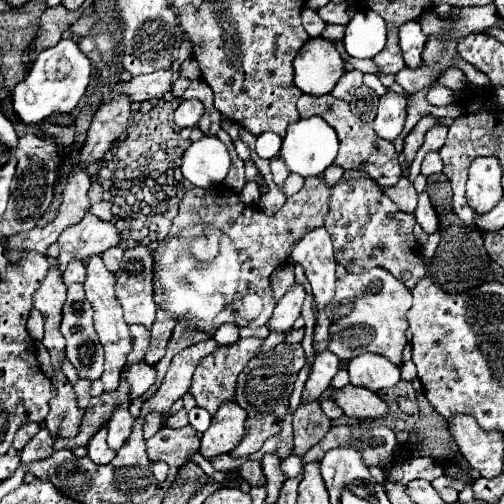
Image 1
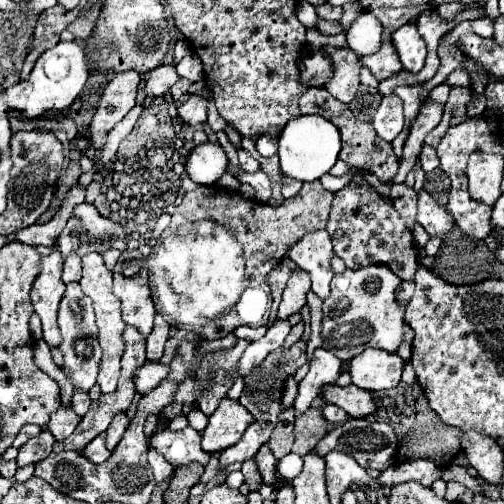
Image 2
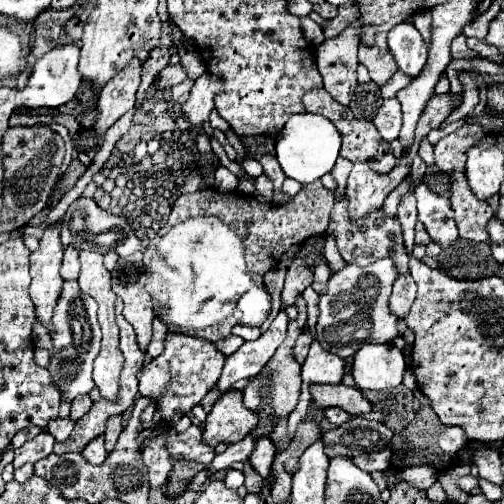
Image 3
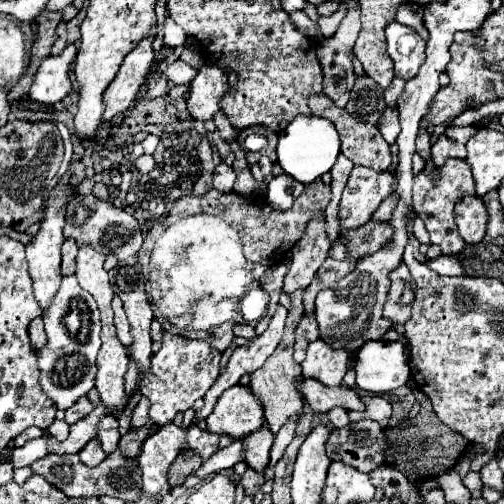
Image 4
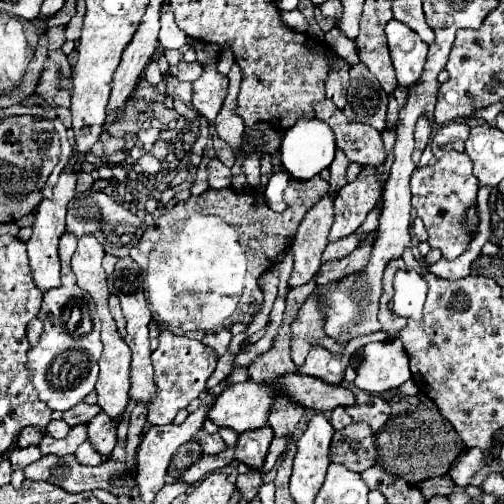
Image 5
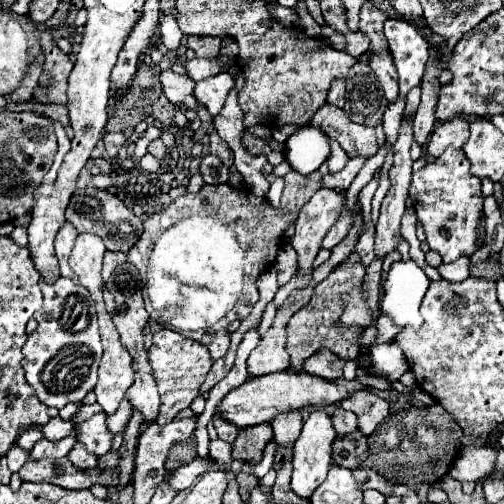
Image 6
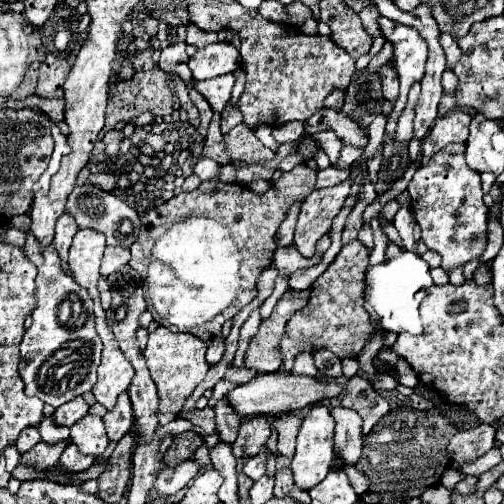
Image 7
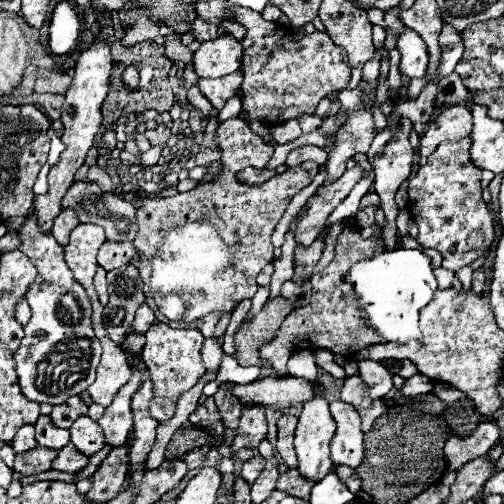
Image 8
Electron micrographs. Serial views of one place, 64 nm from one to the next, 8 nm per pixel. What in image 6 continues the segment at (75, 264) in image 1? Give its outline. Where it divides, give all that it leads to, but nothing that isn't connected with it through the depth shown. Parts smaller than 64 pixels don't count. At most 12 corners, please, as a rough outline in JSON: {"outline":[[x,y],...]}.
{"outline":[[62,224],[54,248],[60,274],[76,278],[68,266],[78,232],[72,224]]}

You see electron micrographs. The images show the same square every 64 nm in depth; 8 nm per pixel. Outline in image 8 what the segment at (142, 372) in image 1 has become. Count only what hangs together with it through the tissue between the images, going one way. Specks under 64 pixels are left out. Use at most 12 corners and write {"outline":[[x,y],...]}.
{"outline":[[164,322],[146,332],[142,360],[164,422],[206,372],[204,336]]}

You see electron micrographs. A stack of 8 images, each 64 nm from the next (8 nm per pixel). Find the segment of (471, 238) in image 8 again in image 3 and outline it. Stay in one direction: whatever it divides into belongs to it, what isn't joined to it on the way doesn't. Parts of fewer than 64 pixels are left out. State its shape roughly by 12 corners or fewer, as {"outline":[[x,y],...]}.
{"outline":[[418,182],[418,220],[442,248],[460,238],[450,206],[442,194]]}

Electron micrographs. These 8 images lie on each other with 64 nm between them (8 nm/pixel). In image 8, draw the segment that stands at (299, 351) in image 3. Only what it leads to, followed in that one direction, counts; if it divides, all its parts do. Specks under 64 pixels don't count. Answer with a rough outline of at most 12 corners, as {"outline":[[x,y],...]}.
{"outline":[[342,224],[312,302],[284,318],[258,356],[278,376],[296,350],[352,356],[384,342],[358,308],[350,266],[382,240]]}

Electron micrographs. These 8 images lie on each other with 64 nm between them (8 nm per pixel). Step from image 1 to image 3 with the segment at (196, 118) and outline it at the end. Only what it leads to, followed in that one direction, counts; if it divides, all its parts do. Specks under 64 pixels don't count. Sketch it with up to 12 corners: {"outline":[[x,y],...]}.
{"outline":[[212,72],[194,80],[182,112],[192,124],[208,122],[224,82]]}

